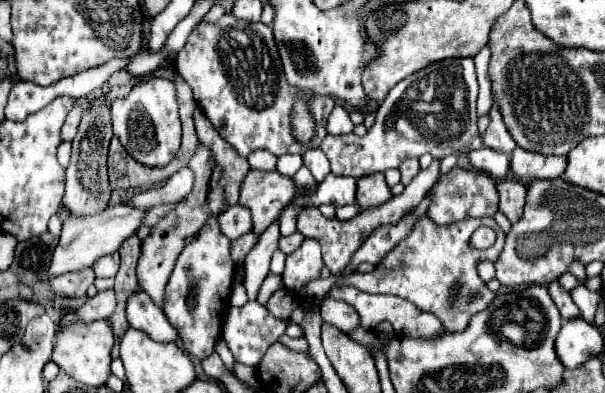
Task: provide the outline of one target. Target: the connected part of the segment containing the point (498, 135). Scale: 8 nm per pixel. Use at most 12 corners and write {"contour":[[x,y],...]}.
{"contour":[[492,104],[482,136],[492,150],[512,154],[516,142],[506,130],[500,108]]}

